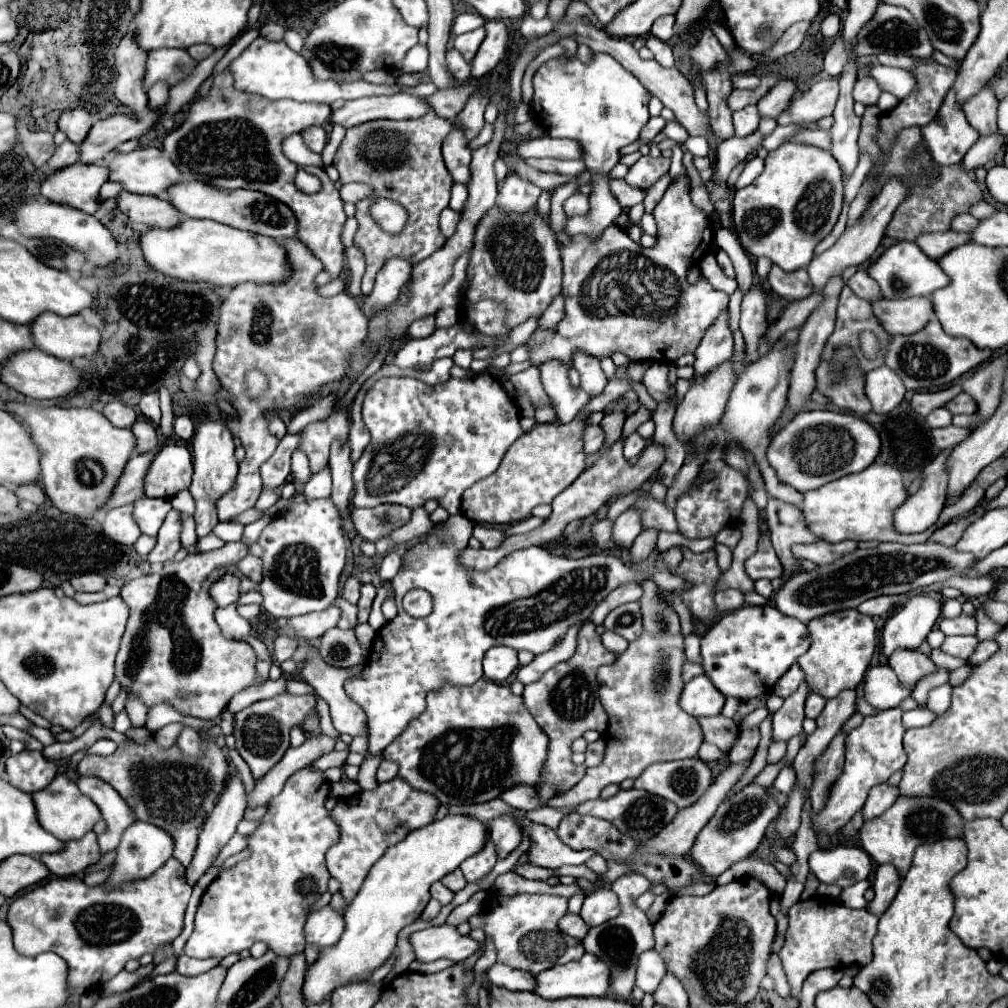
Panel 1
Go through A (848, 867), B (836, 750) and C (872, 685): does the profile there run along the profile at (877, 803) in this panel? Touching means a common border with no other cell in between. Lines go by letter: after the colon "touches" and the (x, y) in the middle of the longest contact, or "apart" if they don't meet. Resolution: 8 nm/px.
A: apart
B: apart
C: apart

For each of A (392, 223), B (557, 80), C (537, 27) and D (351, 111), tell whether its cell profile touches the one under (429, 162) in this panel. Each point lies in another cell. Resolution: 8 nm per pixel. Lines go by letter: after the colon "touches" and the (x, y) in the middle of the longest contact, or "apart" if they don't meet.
A: touches (377, 224)
B: apart
C: apart
D: touches (389, 119)

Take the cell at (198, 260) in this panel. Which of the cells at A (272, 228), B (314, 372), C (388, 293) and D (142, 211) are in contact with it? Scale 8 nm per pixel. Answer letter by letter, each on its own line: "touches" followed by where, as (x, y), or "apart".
A: touches (232, 227)
B: touches (268, 282)
C: apart
D: touches (167, 228)

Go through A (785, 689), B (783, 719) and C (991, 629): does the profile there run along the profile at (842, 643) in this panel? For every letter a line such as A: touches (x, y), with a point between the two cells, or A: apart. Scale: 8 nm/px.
A: touches (802, 670)
B: touches (808, 685)
C: apart

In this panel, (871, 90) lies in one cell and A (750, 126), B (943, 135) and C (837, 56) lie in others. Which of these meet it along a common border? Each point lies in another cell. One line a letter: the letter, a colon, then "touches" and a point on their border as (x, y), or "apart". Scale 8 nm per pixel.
A: apart
B: apart
C: apart

